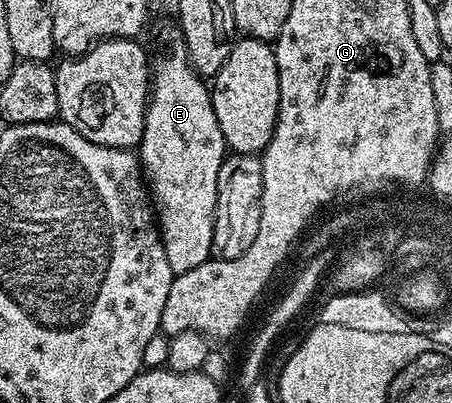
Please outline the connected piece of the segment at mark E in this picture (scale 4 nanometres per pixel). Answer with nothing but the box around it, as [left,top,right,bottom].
[138,25,226,275]

